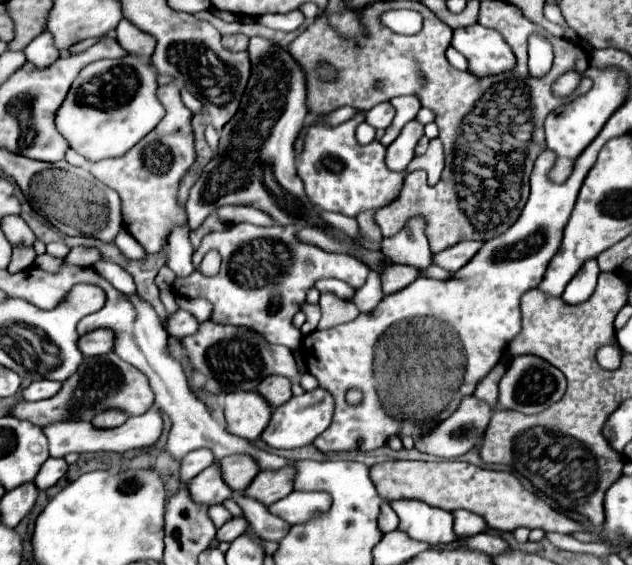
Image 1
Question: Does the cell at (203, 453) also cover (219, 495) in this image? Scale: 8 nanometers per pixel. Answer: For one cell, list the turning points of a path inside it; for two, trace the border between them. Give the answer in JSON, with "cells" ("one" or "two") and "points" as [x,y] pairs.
{"cells":"two","points":[[188,483],[198,476],[202,470],[211,466],[215,459]]}

